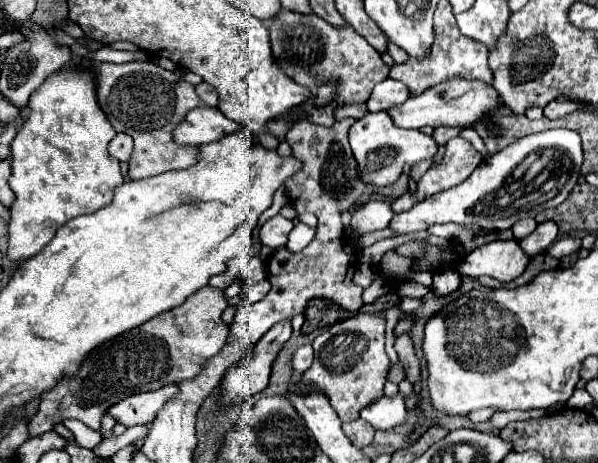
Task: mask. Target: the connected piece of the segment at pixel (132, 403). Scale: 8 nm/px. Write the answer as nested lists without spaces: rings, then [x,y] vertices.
[[[166,385],[160,391],[138,393],[132,397],[122,399],[120,403],[112,405],[106,413],[116,419],[116,423],[124,427],[132,425],[148,425],[156,419],[156,413],[178,393],[178,385]]]

